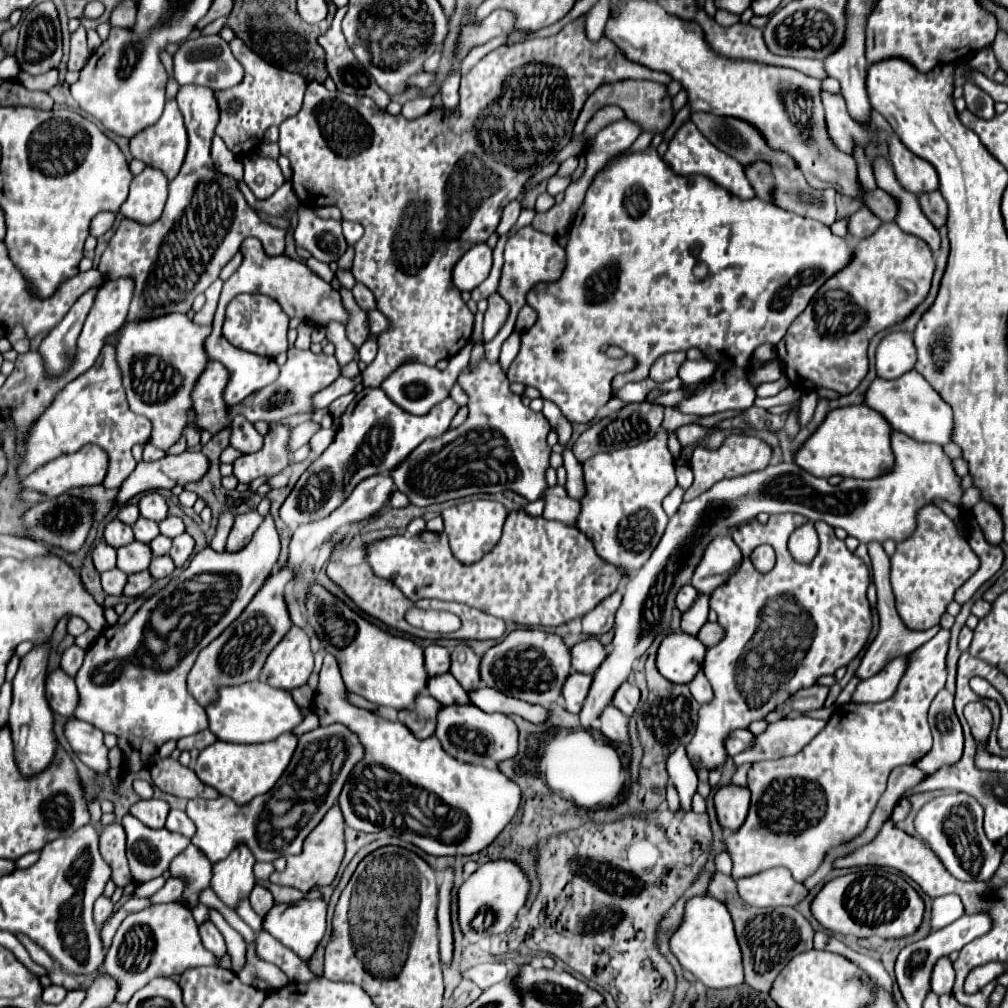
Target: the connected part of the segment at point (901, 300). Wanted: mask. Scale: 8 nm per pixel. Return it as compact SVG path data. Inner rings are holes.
M882 223L874 235L854 247L850 263L818 289L804 313L788 327L784 363L790 383L800 389L820 385L840 395L852 393L868 373L866 351L870 337L904 321L920 305L930 289L932 273L934 257L930 247L922 239L904 233L896 223Z

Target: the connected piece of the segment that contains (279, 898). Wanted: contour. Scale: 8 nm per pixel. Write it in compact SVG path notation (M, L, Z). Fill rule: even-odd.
M268 881L268 885L270 885L270 893L274 895L276 905L280 905L280 903L288 903L288 905L292 905L292 903L296 903L296 901L300 901L300 899L304 897L304 893L298 893L298 889L278 887L278 885L274 885L274 883L270 883L270 881Z

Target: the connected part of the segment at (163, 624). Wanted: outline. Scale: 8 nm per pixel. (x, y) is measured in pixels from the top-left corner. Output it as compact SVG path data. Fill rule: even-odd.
M268 513L262 525L256 529L252 541L236 553L216 553L212 549L202 549L190 561L190 565L174 577L164 589L152 595L124 625L110 625L104 629L92 647L86 651L84 663L76 673L78 687L78 707L74 717L92 723L102 733L112 733L118 737L118 747L124 757L124 773L138 773L148 767L148 763L158 755L166 741L178 741L188 735L196 735L208 727L206 711L186 689L186 675L190 673L198 653L212 643L232 621L240 617L248 601L262 589L266 579L274 573L280 555L280 539L272 515ZM214 575L216 581L206 577ZM158 611L158 629L152 625L152 613Z

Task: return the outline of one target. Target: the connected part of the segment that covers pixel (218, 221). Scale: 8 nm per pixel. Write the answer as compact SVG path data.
M186 85L186 87L180 87L176 103L180 107L180 113L184 117L184 125L188 131L188 151L186 151L186 159L178 177L168 183L168 201L166 201L164 213L160 221L156 221L156 225L140 225L136 221L122 219L106 251L102 253L102 259L98 265L98 271L112 281L120 277L130 277L134 281L134 297L130 303L126 323L162 317L162 315L168 315L168 311L188 313L194 297L204 293L218 279L222 267L238 253L238 247L246 237L258 237L268 255L284 253L284 231L262 221L258 213L246 203L240 189L236 189L236 179L220 173L212 163L210 143L215 135L216 121L218 121L218 105L216 105L214 93L204 87Z

